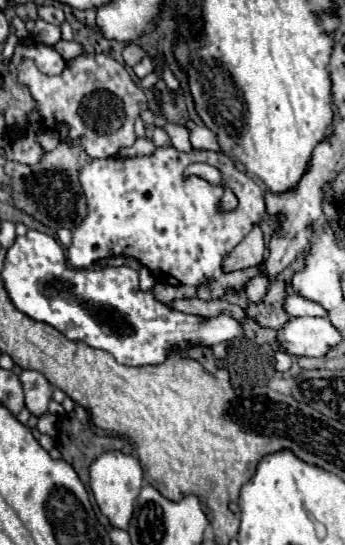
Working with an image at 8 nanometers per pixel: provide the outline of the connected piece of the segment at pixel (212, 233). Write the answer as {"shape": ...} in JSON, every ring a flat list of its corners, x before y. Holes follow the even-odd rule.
{"shape":[[157,148,149,156,91,160,85,168,81,168,79,180,87,196,89,214,87,220,73,230,73,244,67,248,69,262,75,268,89,268,95,260,107,256,131,256,137,258,143,266,147,266,151,274,157,278,157,282,173,284,173,286,177,284,195,286,199,290,199,298,203,300,211,300,211,298,215,300,221,298,223,294,239,292,239,288,245,286,247,280,257,276,257,268,237,270,229,274,221,270,221,260,245,238,245,234,251,232,255,220,261,220,265,214,263,186,255,184,255,178,251,174,235,168,229,156,221,152,209,152,209,150,193,150,185,154,185,152,177,152,175,148],[193,162,205,162,221,170,225,184,233,190,233,194,239,200,235,210,221,212,217,208,219,200,223,198,223,188,211,186,195,176,183,180,183,170]]}

